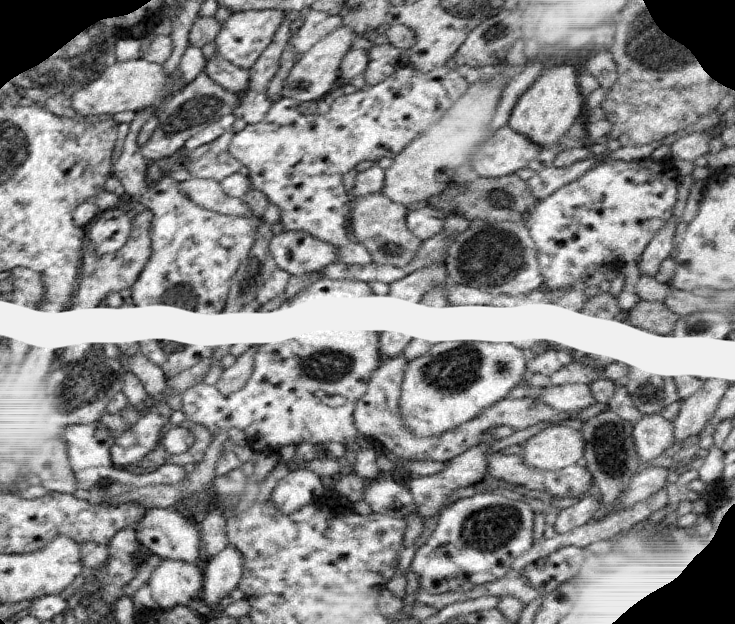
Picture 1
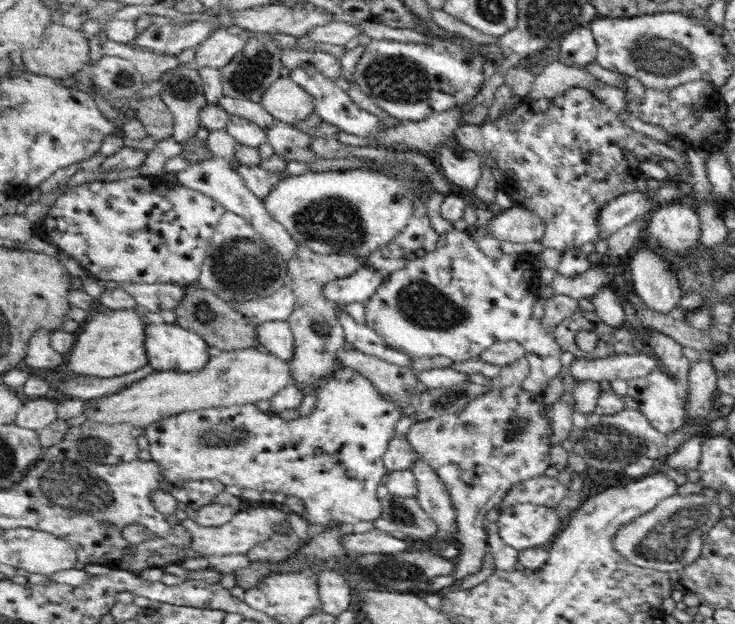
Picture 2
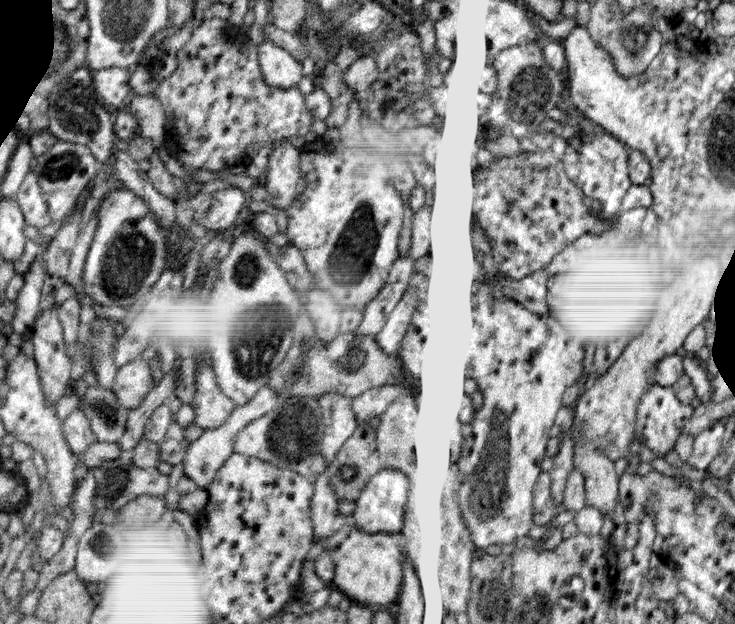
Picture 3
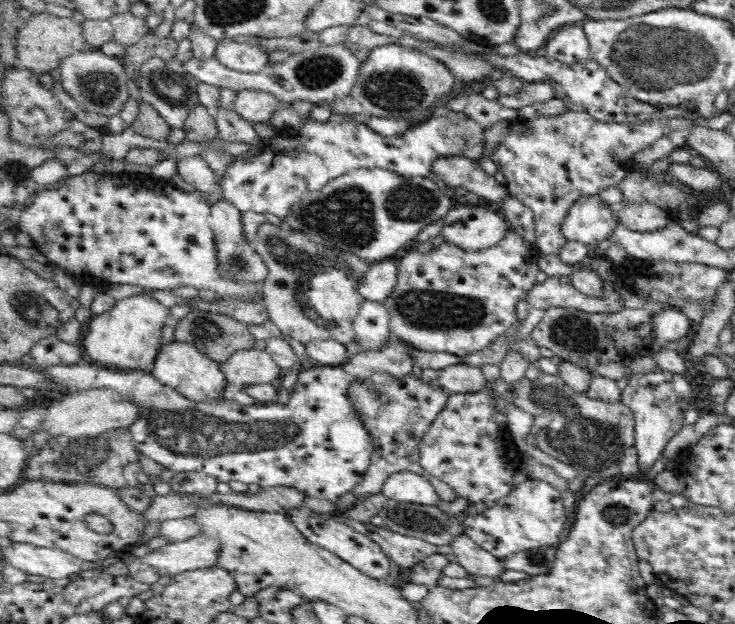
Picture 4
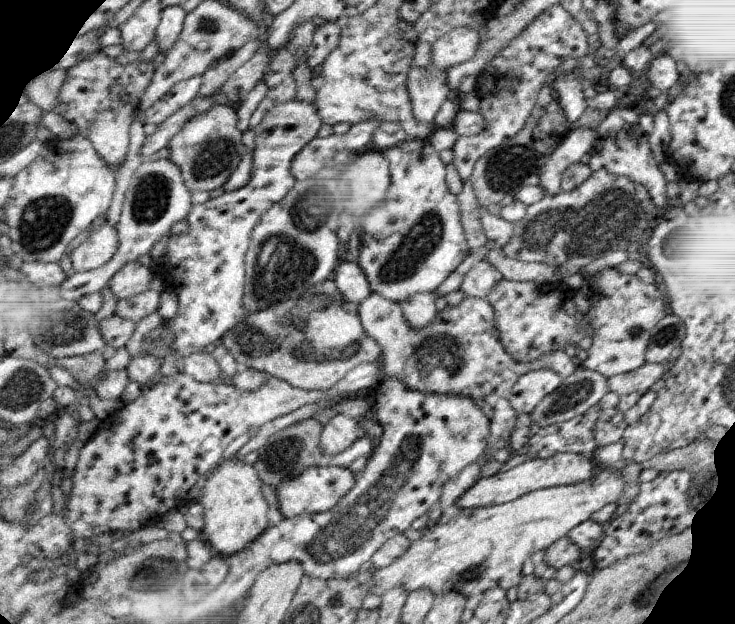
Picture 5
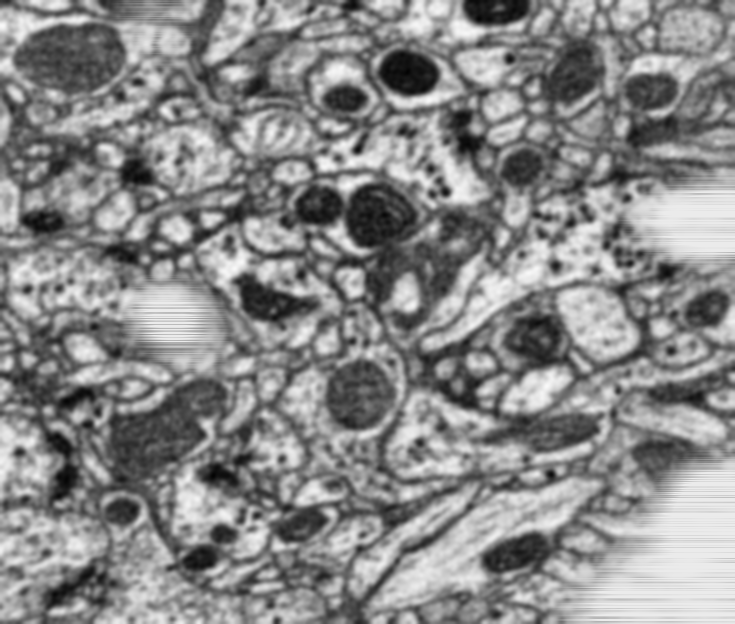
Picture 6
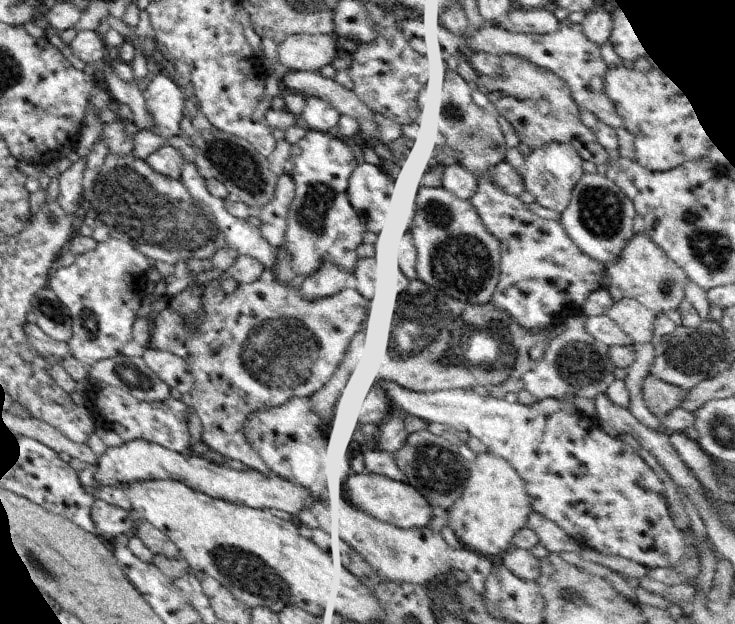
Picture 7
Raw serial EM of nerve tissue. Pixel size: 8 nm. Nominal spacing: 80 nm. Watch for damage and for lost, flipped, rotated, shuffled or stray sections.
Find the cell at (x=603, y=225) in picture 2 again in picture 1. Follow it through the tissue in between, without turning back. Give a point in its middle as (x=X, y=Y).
(x=221, y=577)

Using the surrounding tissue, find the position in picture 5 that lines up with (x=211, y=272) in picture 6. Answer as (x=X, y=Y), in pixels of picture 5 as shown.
(x=433, y=165)

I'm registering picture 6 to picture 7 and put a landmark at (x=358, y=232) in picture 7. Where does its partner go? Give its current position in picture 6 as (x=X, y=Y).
(x=301, y=268)

